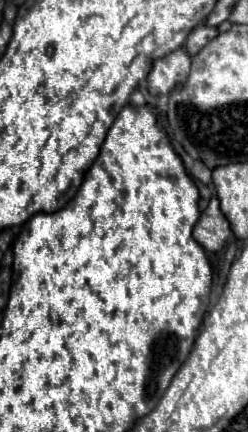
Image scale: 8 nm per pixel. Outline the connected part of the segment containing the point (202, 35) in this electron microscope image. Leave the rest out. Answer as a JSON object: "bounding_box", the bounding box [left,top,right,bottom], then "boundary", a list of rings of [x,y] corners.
{"bounding_box":[185,24,219,56],"boundary":[[[199,24],[189,36],[187,36],[187,42],[185,42],[185,50],[191,54],[191,56],[195,56],[209,40],[213,40],[215,36],[217,36],[219,32],[217,32],[217,28],[213,28],[213,26],[207,26],[207,24]]]}

